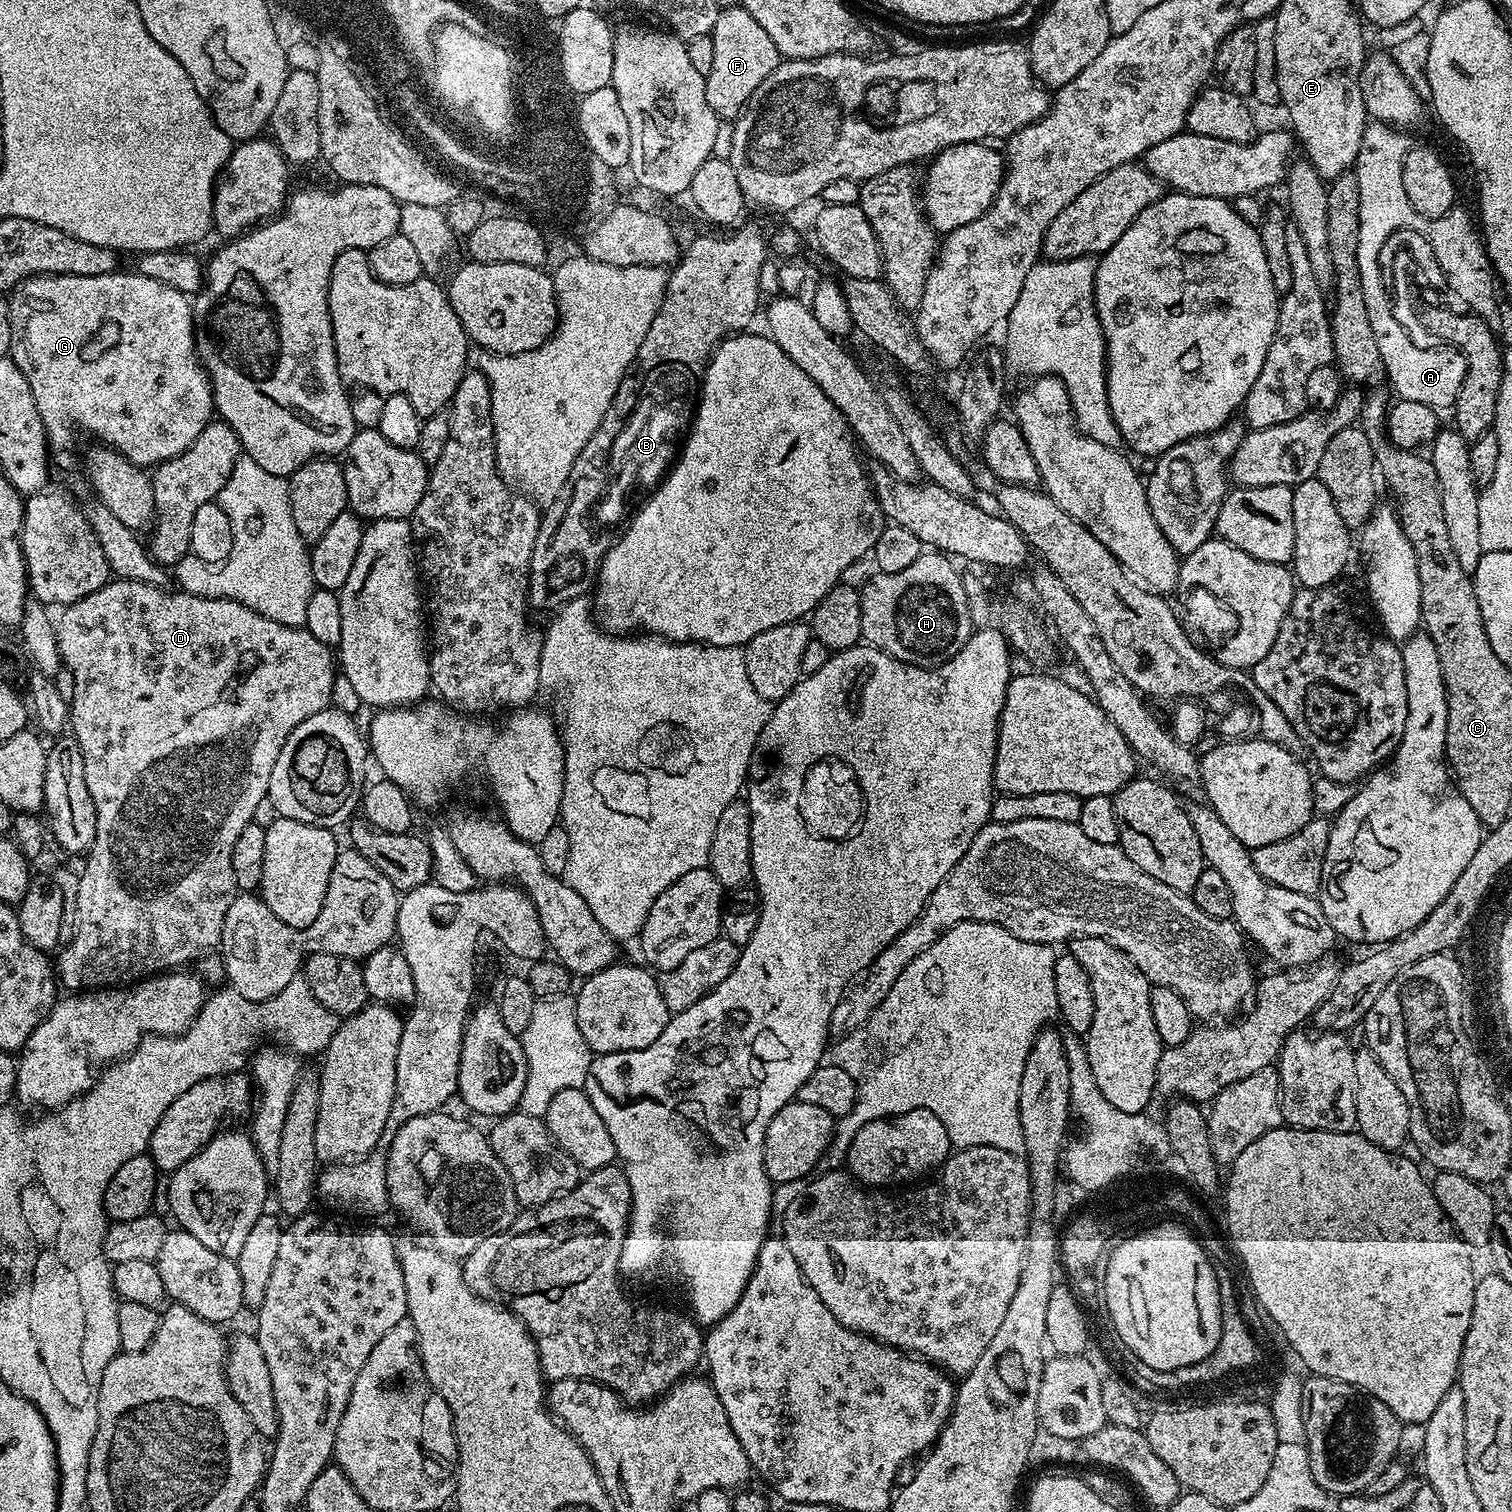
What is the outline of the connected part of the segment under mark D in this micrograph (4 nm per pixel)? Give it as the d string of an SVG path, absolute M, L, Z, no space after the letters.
M116 578L107 584L103 584L98 590L94 590L94 594L90 594L78 602L67 605L61 611L64 613L61 614L60 620L58 616L58 619L55 621L57 649L60 651L63 667L72 671L76 679L76 701L74 703L74 726L76 722L74 735L76 742L84 750L89 750L88 748L108 748L108 756L91 756L91 754L88 754L84 758L86 790L90 790L90 798L94 798L94 806L96 807L96 837L94 838L92 847L86 853L86 859L88 861L84 864L84 872L81 871L79 873L80 881L78 882L75 932L72 934L71 941L65 943L59 949L59 952L61 951L60 957L55 957L54 960L54 967L59 983L63 987L65 984L68 990L99 990L105 986L119 985L121 982L136 982L141 978L151 978L157 974L167 973L169 970L179 969L181 966L187 965L184 964L187 960L194 959L193 961L195 961L197 958L211 953L219 945L220 939L222 938L226 910L230 909L230 904L234 902L238 893L236 883L234 882L234 866L232 865L234 842L238 842L238 834L242 834L242 830L248 824L252 823L254 810L258 807L258 802L262 802L262 798L268 795L270 774L274 770L274 762L278 762L278 754L282 754L282 746L286 746L286 738L290 738L294 726L306 722L306 718L310 718L310 714L318 714L318 710L329 707L333 703L332 691L336 688L336 676L338 680L338 664L334 659L333 649L331 652L331 647L328 644L318 642L318 638L314 638L314 634L310 634L307 628L291 628L282 622L274 622L270 618L266 618L262 614L258 614L254 610L250 610L233 600L210 598L209 596L192 596L188 592L181 592L179 590L173 590L173 592L164 591L168 590L155 584Z

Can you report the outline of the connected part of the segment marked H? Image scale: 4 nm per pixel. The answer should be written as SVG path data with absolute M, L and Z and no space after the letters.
M935 550L921 551L918 558L914 558L914 563L906 566L906 570L895 572L894 574L886 574L882 571L877 571L876 576L869 578L860 588L860 601L862 602L862 640L865 644L871 644L872 647L882 650L886 654L890 654L894 659L901 660L904 664L912 664L915 668L935 668L938 664L945 664L954 654L958 654L958 650L962 650L962 646L966 646L966 642L972 637L974 627L970 618L969 607L966 604L966 592L963 589L963 578L961 569L956 569L943 552Z

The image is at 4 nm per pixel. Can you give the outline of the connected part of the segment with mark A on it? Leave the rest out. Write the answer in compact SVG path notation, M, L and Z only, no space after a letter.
M1372 122L1365 127L1362 147L1358 150L1354 171L1358 178L1358 270L1362 274L1362 294L1366 294L1370 326L1378 342L1378 352L1382 354L1387 383L1392 383L1391 391L1396 391L1395 395L1402 400L1426 402L1426 406L1437 410L1451 409L1460 399L1462 382L1468 373L1467 358L1463 352L1448 346L1423 348L1415 344L1404 329L1405 321L1390 310L1390 301L1385 299L1385 287L1377 273L1378 249L1389 230L1408 217L1411 205L1402 184L1403 159L1410 149L1404 136L1403 131Z

